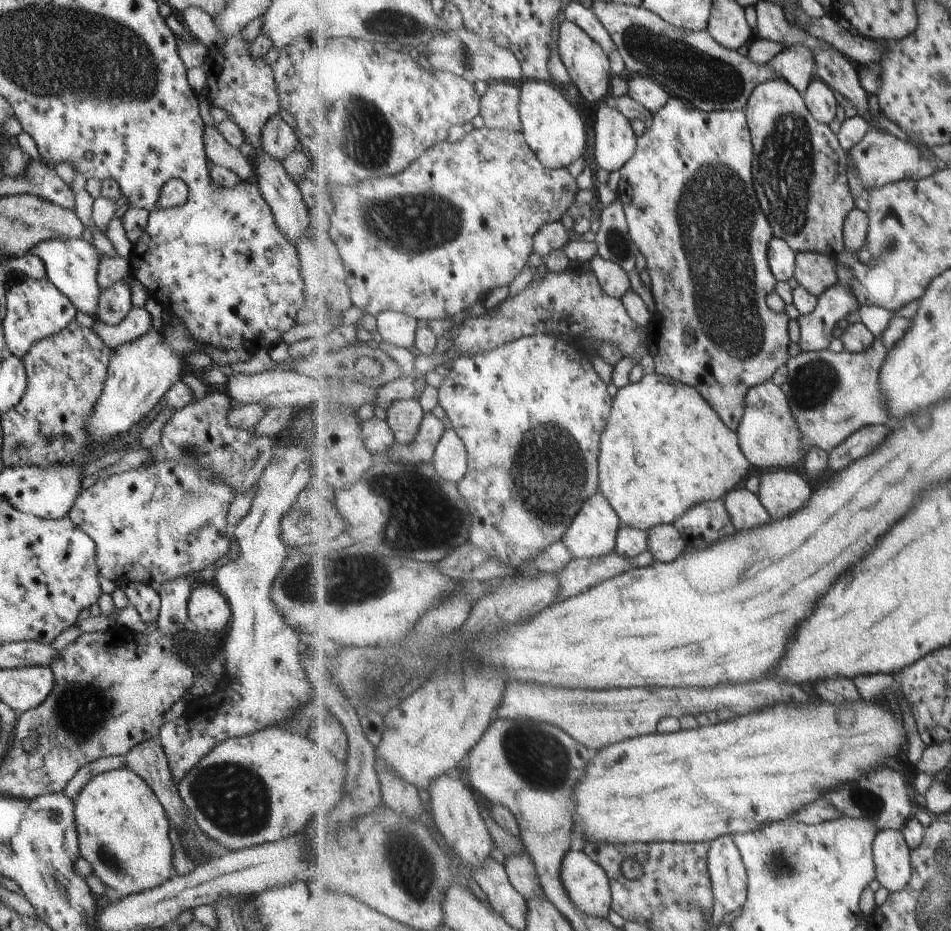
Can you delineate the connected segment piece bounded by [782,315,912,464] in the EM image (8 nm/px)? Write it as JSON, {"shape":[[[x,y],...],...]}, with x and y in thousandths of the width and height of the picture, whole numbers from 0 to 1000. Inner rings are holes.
{"shape":[[[939,338],[928,359],[921,362],[919,369],[911,377],[843,377],[831,385],[828,391],[830,402],[822,418],[831,429],[833,444],[845,468],[843,498],[855,480],[872,485],[906,460],[939,454],[941,447],[934,439],[934,430],[927,419],[927,395],[935,379],[954,359],[958,349],[958,343]]]}

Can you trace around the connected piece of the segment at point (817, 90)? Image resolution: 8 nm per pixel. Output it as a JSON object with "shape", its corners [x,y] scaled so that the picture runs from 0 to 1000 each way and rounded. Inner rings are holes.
{"shape":[[[857,83],[846,98],[845,106],[856,126],[865,133],[874,133],[880,127],[881,110],[878,99],[865,85]]]}

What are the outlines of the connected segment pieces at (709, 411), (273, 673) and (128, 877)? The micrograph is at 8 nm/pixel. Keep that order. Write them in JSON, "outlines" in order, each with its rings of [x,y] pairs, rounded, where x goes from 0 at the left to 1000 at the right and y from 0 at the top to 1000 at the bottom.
{"outlines":[[[[689,400],[687,402],[677,402],[673,409],[661,411],[649,419],[638,460],[636,465],[633,466],[630,505],[630,528],[638,534],[642,544],[646,544],[654,563],[682,571],[691,564],[709,563],[717,552],[720,552],[728,544],[734,542],[736,539],[760,536],[764,530],[773,526],[788,511],[790,495],[781,485],[776,463],[772,463],[768,458],[764,458],[763,453],[760,453],[760,450],[752,443],[747,432],[743,432],[743,429],[731,416]]],[[[298,475],[286,480],[286,493],[275,505],[269,517],[267,533],[263,537],[262,548],[252,560],[242,567],[244,580],[242,597],[225,610],[227,631],[238,644],[242,655],[241,679],[234,692],[236,720],[227,731],[224,743],[216,748],[202,748],[196,756],[192,767],[178,770],[167,781],[164,796],[176,815],[179,835],[186,844],[189,836],[201,827],[202,823],[216,812],[227,799],[237,794],[254,792],[268,785],[285,781],[302,772],[313,759],[321,757],[333,744],[324,727],[318,711],[318,696],[321,686],[308,679],[298,666],[294,657],[284,643],[284,632],[292,617],[302,591],[294,577],[294,556],[310,539],[312,531],[325,518],[328,490],[321,478],[311,475]]],[[[134,823],[98,832],[90,842],[86,844],[86,847],[81,852],[81,855],[76,863],[78,866],[79,897],[82,900],[82,919],[85,919],[85,922],[88,922],[94,928],[96,928],[98,939],[106,945],[110,953],[115,952],[115,954],[121,955],[123,959],[131,963],[138,959],[147,959],[152,955],[164,953],[183,940],[182,930],[180,929],[182,916],[180,915],[180,904],[176,897],[178,883],[174,871],[171,870],[169,863],[166,860],[166,857],[155,844],[155,841]]]]}

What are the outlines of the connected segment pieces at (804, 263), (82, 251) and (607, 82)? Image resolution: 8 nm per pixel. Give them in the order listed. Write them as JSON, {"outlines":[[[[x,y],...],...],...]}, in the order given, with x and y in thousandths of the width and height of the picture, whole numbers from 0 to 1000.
{"outlines":[[[[846,270],[838,272],[835,298],[859,320],[882,305],[881,280],[878,275]]],[[[83,255],[69,257],[49,257],[35,263],[28,271],[45,282],[48,299],[56,307],[72,320],[79,333],[97,339],[102,335],[105,309],[101,304],[101,290],[105,275],[97,262]]],[[[592,21],[589,26],[589,38],[587,41],[587,55],[590,64],[598,76],[601,90],[610,98],[619,110],[632,110],[642,95],[642,67],[639,56],[632,49],[616,32],[607,25]]]]}

